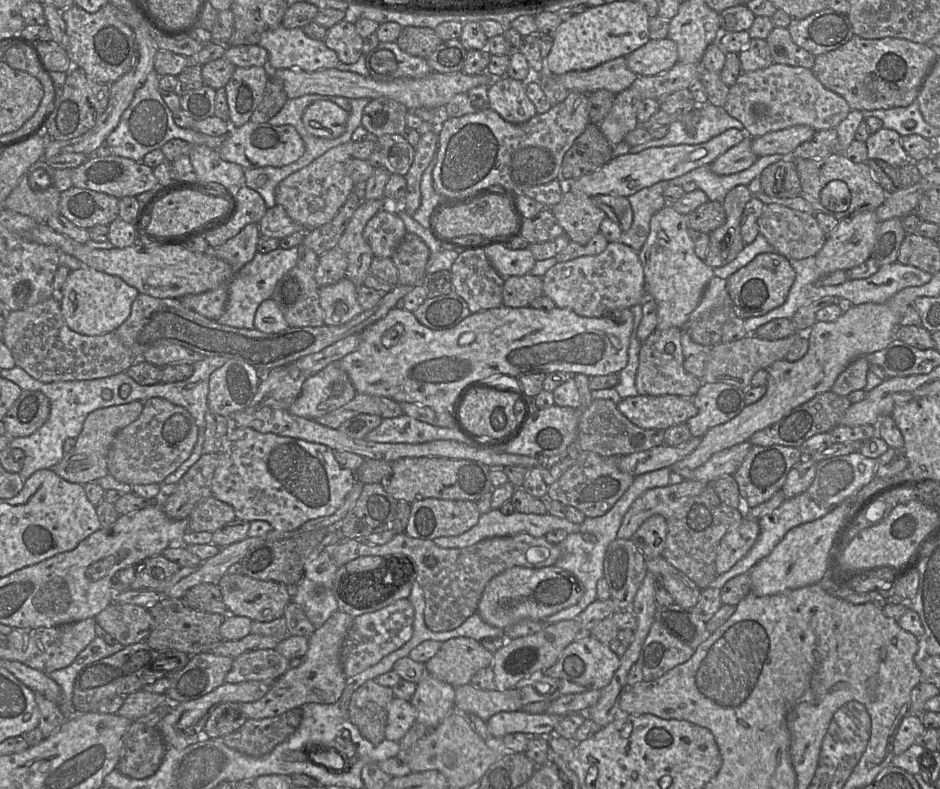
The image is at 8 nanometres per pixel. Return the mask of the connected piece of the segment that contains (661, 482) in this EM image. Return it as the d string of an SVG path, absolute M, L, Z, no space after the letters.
M661 468L636 476L629 489L607 513L595 518L586 518L580 525L579 532L568 534L566 538L558 544L561 555L554 566L562 568L573 574L582 584L584 594L576 605L561 610L560 612L541 620L543 622L543 628L562 620L577 619L588 607L588 605L597 599L596 586L598 580L603 578L603 561L606 549L612 541L618 538L618 530L625 514L635 500L637 500L647 490L666 487L674 481L676 481L676 478L670 468Z

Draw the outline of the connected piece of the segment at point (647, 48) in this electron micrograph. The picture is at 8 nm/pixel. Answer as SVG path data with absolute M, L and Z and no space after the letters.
M667 38L649 40L625 57L628 68L639 76L660 75L678 63L676 44Z

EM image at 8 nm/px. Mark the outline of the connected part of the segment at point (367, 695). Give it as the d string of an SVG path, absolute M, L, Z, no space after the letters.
M375 680L366 681L351 696L348 706L349 720L358 728L362 737L373 744L380 744L386 739L388 705L394 697L392 688L382 686Z

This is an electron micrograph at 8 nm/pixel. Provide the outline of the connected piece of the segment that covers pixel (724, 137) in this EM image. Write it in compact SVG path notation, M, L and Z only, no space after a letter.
M730 128L701 144L652 147L636 153L620 154L612 157L598 170L573 181L566 181L566 189L578 190L590 197L598 194L628 197L660 181L677 178L700 166L710 165L720 155L739 144L746 136L744 130Z

